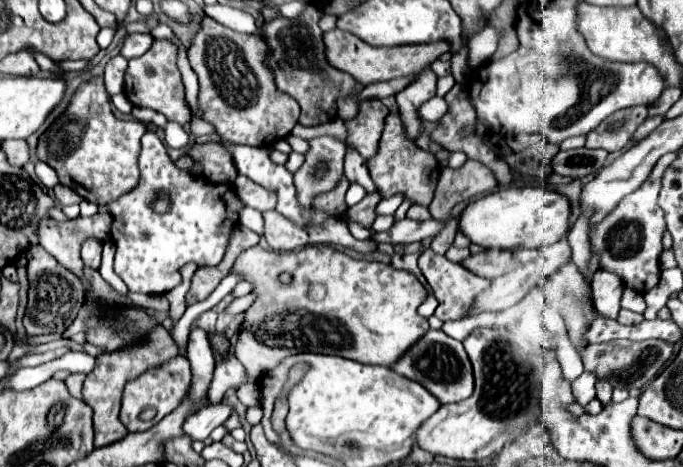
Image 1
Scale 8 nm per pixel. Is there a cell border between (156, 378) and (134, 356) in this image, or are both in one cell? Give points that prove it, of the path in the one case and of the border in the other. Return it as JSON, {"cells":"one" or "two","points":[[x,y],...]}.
{"cells":"two","points":[[130,432],[120,418],[121,400],[127,383],[134,381],[137,377],[151,369],[160,369],[167,361],[180,356]]}

